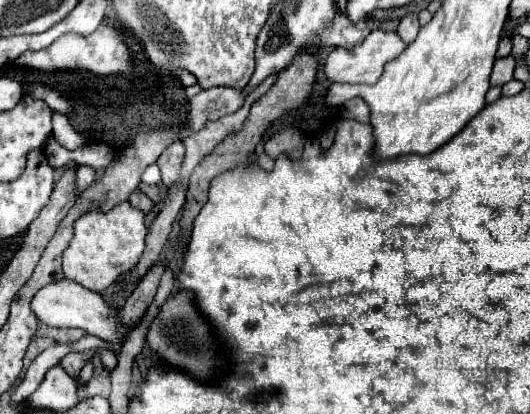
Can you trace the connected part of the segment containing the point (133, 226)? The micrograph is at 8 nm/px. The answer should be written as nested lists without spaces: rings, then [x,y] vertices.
[[[128,201],[118,203],[110,211],[88,211],[74,223],[74,237],[62,255],[64,277],[80,283],[86,289],[102,291],[138,263],[144,251],[144,239],[144,213],[140,209],[132,209]]]

